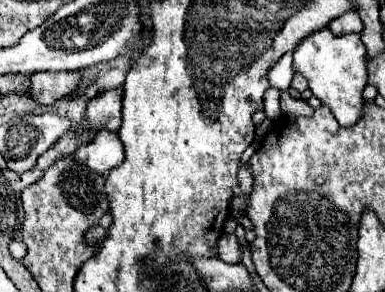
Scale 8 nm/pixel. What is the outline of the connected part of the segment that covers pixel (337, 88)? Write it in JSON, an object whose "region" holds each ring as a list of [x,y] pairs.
{"region":[[[329,28],[313,32],[293,52],[293,68],[309,80],[309,88],[315,98],[325,104],[341,126],[353,126],[363,116],[363,88],[369,80],[367,52],[357,34],[333,36]]]}

